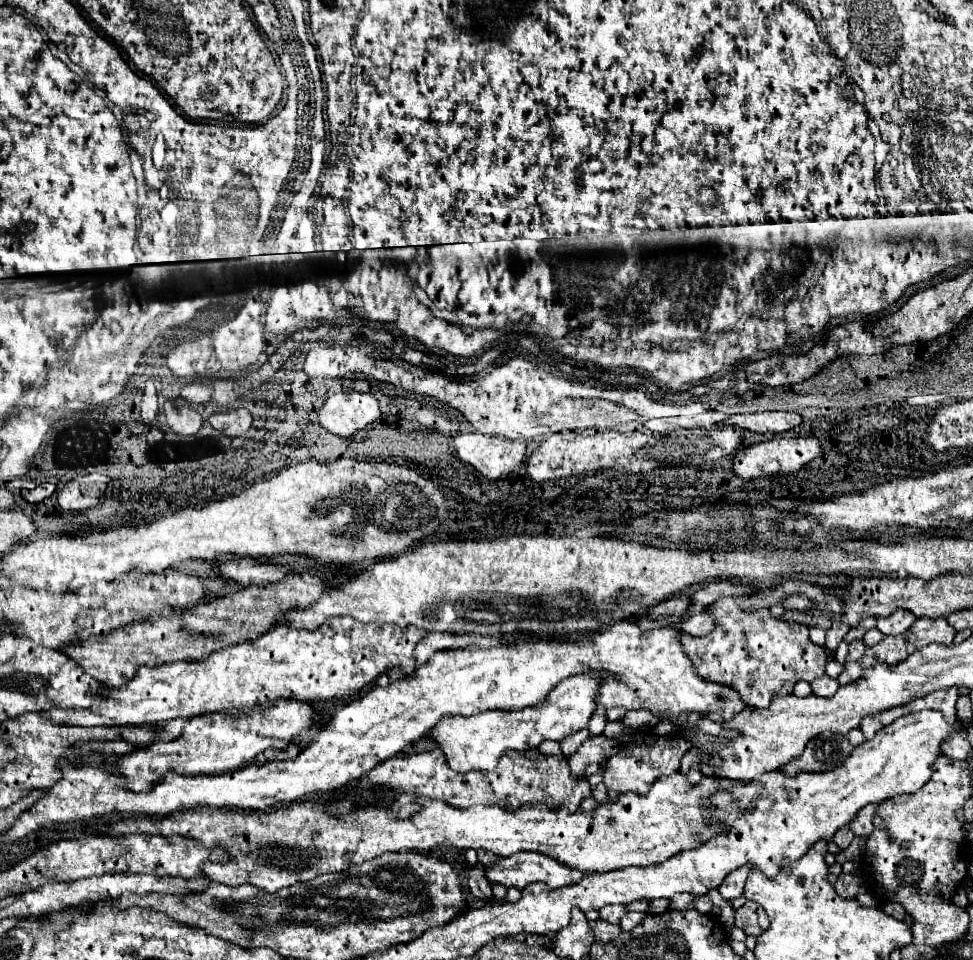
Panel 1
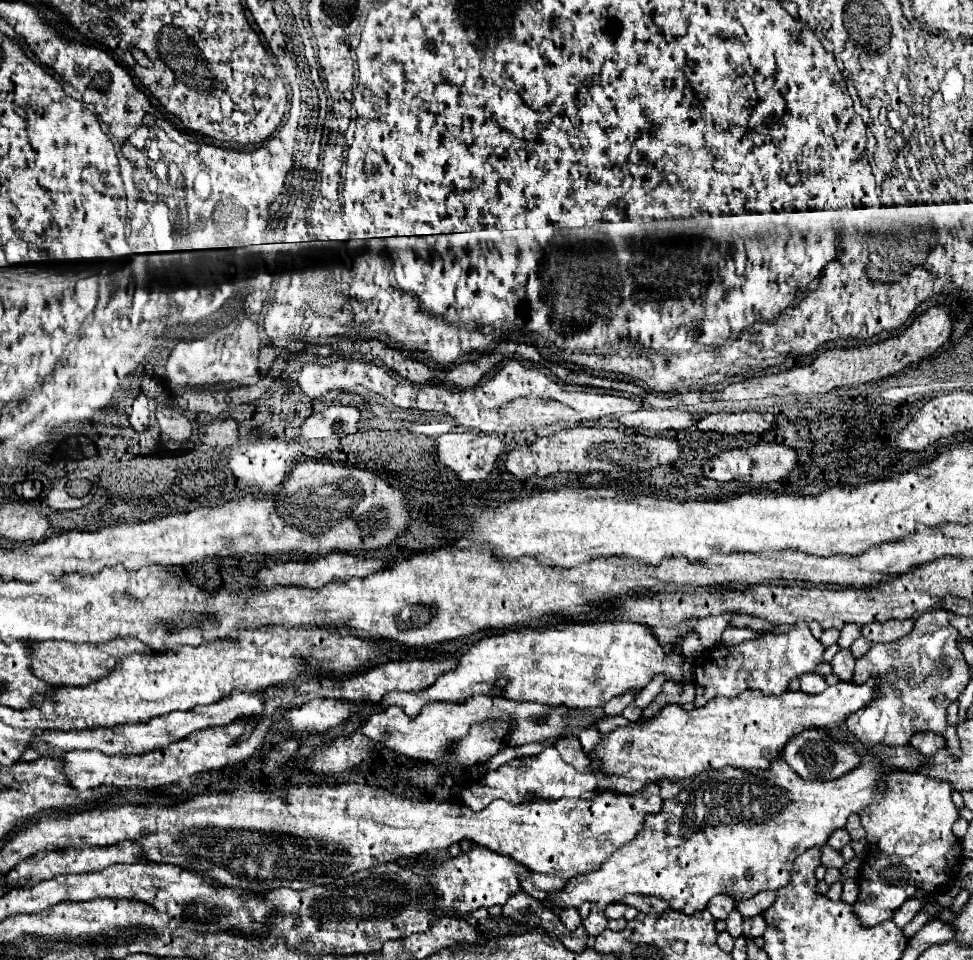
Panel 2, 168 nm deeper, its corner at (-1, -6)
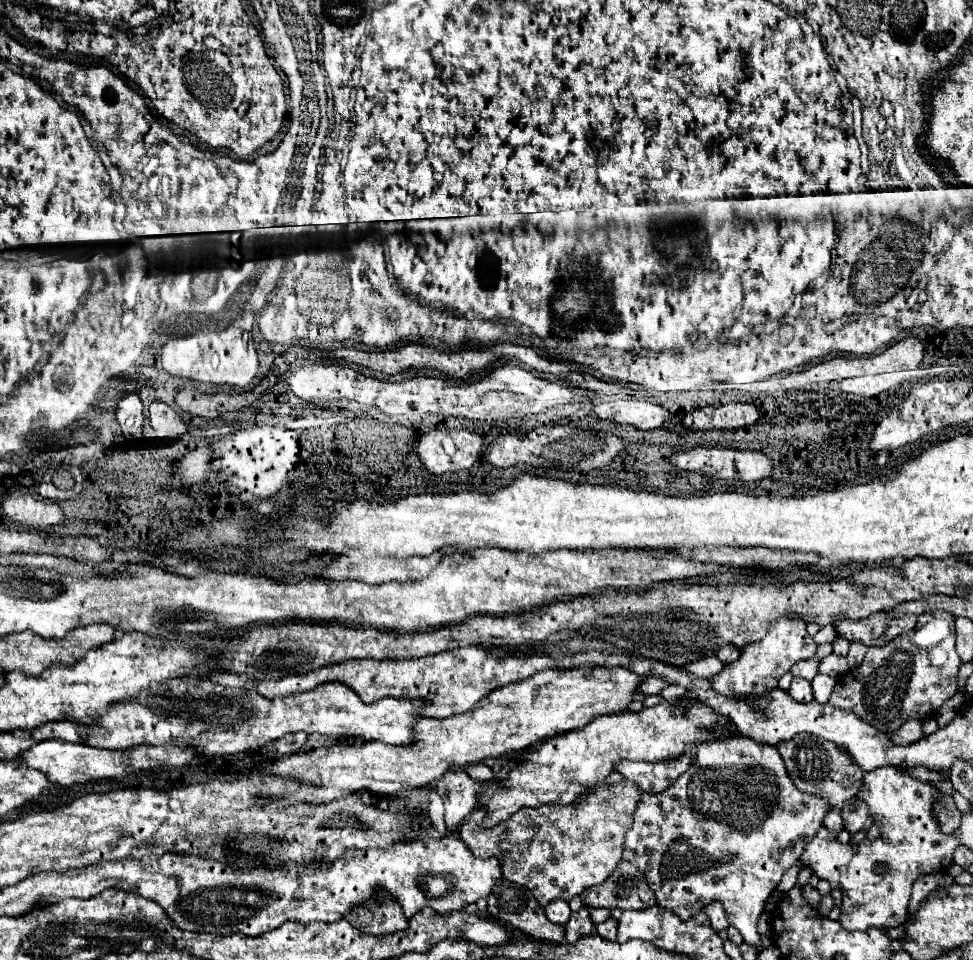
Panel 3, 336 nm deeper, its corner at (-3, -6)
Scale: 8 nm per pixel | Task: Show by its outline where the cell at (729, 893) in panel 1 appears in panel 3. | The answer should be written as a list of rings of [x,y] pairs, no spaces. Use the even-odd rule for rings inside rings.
[[[711,902],[711,904],[705,908],[705,914],[709,916],[709,922],[711,922],[711,926],[713,926],[717,932],[729,926],[727,916],[725,916],[725,910],[723,910],[723,906],[721,906],[719,902]]]

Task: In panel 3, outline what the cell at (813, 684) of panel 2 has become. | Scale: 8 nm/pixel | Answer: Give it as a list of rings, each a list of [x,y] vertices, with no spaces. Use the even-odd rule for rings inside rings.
[[[793,678],[791,686],[789,686],[789,696],[793,696],[793,700],[797,702],[811,702],[813,700],[813,690],[811,690],[811,682],[803,680],[803,678]]]

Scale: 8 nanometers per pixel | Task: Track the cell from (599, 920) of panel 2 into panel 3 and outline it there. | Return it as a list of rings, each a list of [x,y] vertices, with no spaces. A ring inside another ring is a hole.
[[[583,906],[577,912],[571,912],[571,920],[569,924],[565,924],[565,938],[569,942],[579,940],[581,936],[587,936],[593,932],[593,922],[589,918],[589,910]]]

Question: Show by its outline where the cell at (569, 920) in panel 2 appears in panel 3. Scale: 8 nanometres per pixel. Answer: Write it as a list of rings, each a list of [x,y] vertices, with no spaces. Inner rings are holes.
[[[553,900],[551,904],[547,904],[545,908],[547,912],[547,918],[555,924],[565,924],[571,916],[571,910],[569,910],[569,904],[565,900]]]

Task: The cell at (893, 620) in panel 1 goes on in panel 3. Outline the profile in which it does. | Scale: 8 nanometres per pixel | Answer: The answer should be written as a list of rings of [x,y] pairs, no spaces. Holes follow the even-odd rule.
[[[885,612],[871,614],[863,620],[841,620],[835,622],[835,630],[841,638],[849,642],[863,642],[867,646],[883,646],[903,632],[913,630],[917,618],[907,614],[903,618],[887,618]]]

